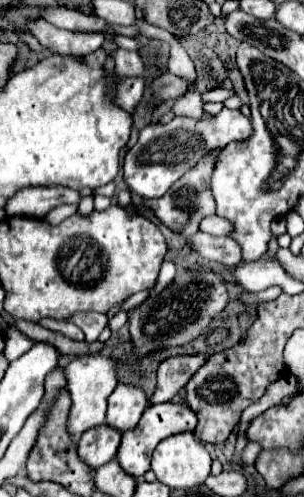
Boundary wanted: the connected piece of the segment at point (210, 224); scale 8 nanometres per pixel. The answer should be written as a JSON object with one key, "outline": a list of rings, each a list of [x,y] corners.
{"outline":[[[211,216],[211,218],[201,220],[201,230],[211,236],[229,236],[229,230],[233,230],[233,226],[225,218]]]}

